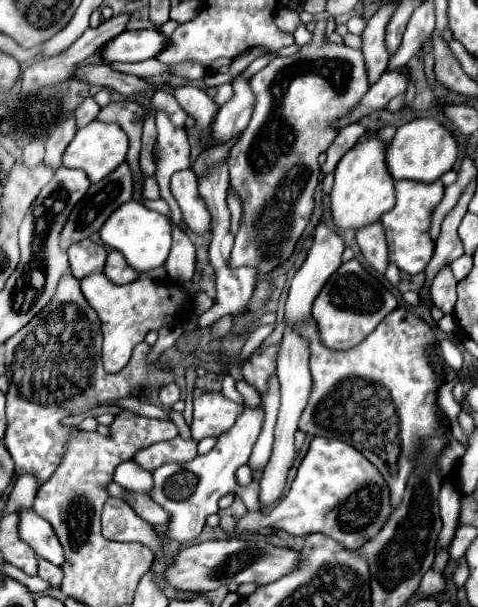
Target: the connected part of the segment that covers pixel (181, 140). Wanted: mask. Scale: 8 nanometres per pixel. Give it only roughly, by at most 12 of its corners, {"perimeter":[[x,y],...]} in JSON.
{"perimeter":[[164,110],[156,112],[160,198],[180,228],[182,212],[170,176],[190,168],[190,144]]}

